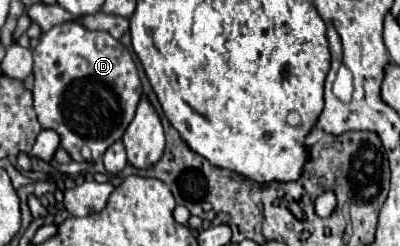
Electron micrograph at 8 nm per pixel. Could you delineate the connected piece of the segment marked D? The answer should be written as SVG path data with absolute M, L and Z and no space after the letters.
M65 22L59 26L53 26L49 32L45 32L33 50L33 108L37 112L37 120L43 130L55 130L61 136L61 148L65 148L75 162L83 162L81 148L87 146L91 150L91 162L97 162L105 150L121 140L125 134L125 128L131 124L137 104L143 96L141 80L137 74L137 66L129 54L129 50L115 40L109 32L93 32L81 26L81 22Z

